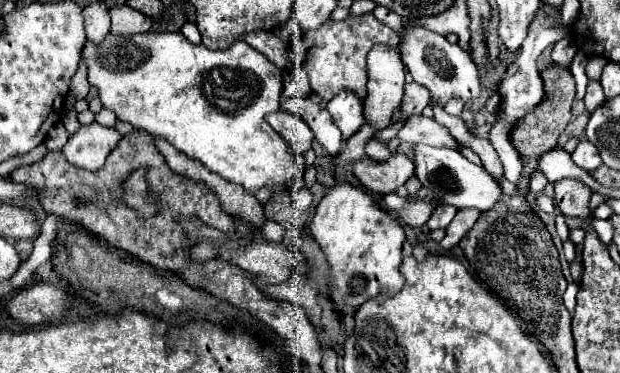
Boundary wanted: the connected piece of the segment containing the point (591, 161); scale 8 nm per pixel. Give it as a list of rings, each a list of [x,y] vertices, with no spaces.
[[[580,140],[580,144],[576,146],[576,150],[570,156],[580,168],[584,168],[588,172],[594,172],[602,164],[598,148],[592,146],[592,142],[588,142],[588,140]]]

